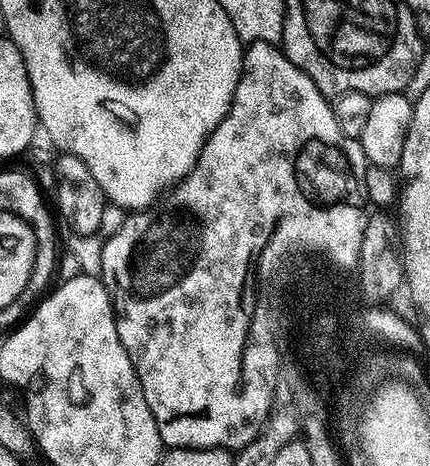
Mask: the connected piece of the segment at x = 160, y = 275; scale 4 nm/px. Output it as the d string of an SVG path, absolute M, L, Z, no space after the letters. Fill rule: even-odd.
M252 43L252 44L249 44L249 45L247 45L247 48L246 48L246 49L245 49L245 50L244 50L244 51L243 51L243 59L242 59L242 76L241 76L241 78L240 78L240 79L239 79L239 80L238 80L238 84L237 84L237 88L236 88L236 94L235 94L235 95L234 95L234 96L233 96L233 101L232 101L232 102L231 102L231 103L230 103L230 109L229 109L229 110L228 110L228 114L227 114L227 115L226 115L226 116L225 116L225 117L224 117L224 119L223 119L223 120L222 120L222 121L221 121L221 122L220 122L220 126L216 126L216 130L215 130L215 131L214 131L214 132L212 132L212 133L210 133L210 135L209 135L209 136L207 136L207 138L206 138L206 144L205 144L205 146L204 146L204 147L203 147L203 148L202 148L202 149L201 149L201 150L200 150L200 154L199 154L199 155L198 155L198 162L197 162L197 164L195 164L195 166L194 166L194 168L193 168L193 169L192 169L192 170L191 170L191 171L190 171L190 174L189 174L189 176L186 176L186 177L185 177L185 178L183 178L183 180L180 180L180 181L178 181L178 183L177 183L177 184L175 184L175 185L173 185L173 187L171 187L171 188L170 188L170 189L169 189L169 191L167 191L167 192L166 192L166 193L165 193L165 195L163 195L163 196L162 196L162 197L161 197L161 199L159 199L159 200L158 200L158 201L157 201L157 202L155 202L155 203L153 203L153 204L151 204L151 205L150 205L150 207L148 207L148 208L143 208L143 209L141 209L141 210L134 210L134 211L131 211L131 212L130 212L130 213L129 213L129 215L127 215L127 218L126 218L126 220L125 220L125 222L124 222L124 223L122 223L122 225L121 225L121 226L120 226L120 230L116 230L116 234L112 234L112 238L108 238L108 239L107 239L107 240L106 240L106 244L105 244L105 245L104 245L104 246L103 246L103 248L102 248L102 274L101 274L101 277L100 277L100 279L101 279L101 281L102 281L102 283L103 283L103 284L105 284L105 286L106 286L106 289L107 289L107 290L109 290L109 292L110 292L110 298L111 298L111 300L113 300L113 302L114 302L114 321L115 321L115 322L116 322L116 330L117 330L117 331L118 331L118 333L119 333L119 334L120 334L120 342L121 342L121 343L122 343L122 345L123 345L123 346L124 346L124 350L128 350L128 358L132 358L132 366L133 366L133 367L134 367L134 369L135 369L135 370L136 370L136 374L137 374L137 375L138 375L138 377L139 377L139 378L140 378L140 386L141 386L141 387L142 387L142 389L143 389L143 390L144 390L144 398L145 398L145 399L146 399L146 400L147 400L147 402L148 402L148 410L152 410L152 418L156 418L156 426L157 426L157 427L158 427L158 429L159 429L159 430L160 430L160 438L161 438L161 439L162 439L162 442L163 442L163 445L165 445L165 447L166 447L166 448L167 448L167 449L171 449L171 448L224 448L224 449L227 449L227 450L239 450L239 449L241 449L241 448L243 448L243 447L245 447L245 445L246 445L246 444L248 444L248 443L250 443L250 442L252 442L252 440L253 440L253 439L254 439L254 438L256 438L256 436L257 436L257 434L256 434L256 433L254 433L254 428L256 428L256 429L258 429L258 430L259 430L259 431L260 431L260 430L261 430L261 428L260 428L260 427L258 427L258 412L246 412L246 416L238 416L238 404L242 404L242 400L238 400L238 396L234 396L234 384L238 384L238 352L242 352L242 336L246 336L246 316L242 316L242 308L238 308L238 303L239 303L239 293L240 293L240 290L241 290L241 289L242 289L242 280L243 280L243 273L244 273L244 272L246 272L246 260L250 260L250 252L254 252L254 248L258 248L258 244L262 244L262 240L266 240L266 232L270 232L270 224L274 224L274 220L278 220L278 216L282 216L282 212L310 212L310 224L314 224L314 228L310 228L310 232L314 232L314 236L318 236L318 244L322 244L322 248L326 248L326 252L330 252L330 256L334 256L334 260L358 260L358 255L359 255L359 254L360 254L360 252L361 252L361 240L362 240L362 239L363 239L363 238L364 238L364 234L365 234L365 226L366 226L366 221L367 221L367 219L368 219L368 211L367 211L367 212L366 212L366 208L367 208L367 209L368 209L368 201L367 201L367 196L366 196L366 190L365 190L365 172L366 172L366 168L367 168L367 163L366 163L366 155L365 155L365 154L364 154L364 150L363 150L363 149L362 149L362 145L360 145L360 143L359 143L359 141L357 141L357 140L353 140L353 139L352 139L352 138L348 138L348 134L344 134L344 133L343 133L343 132L342 132L342 131L341 131L341 130L340 130L340 126L339 126L339 124L338 124L338 123L336 123L336 114L335 114L335 113L334 113L334 109L333 109L333 105L332 105L332 104L331 104L331 101L330 101L330 100L329 100L329 99L328 99L328 98L327 98L327 96L325 96L325 94L324 94L324 93L322 93L322 92L321 92L321 90L320 90L320 89L319 89L319 88L318 88L318 87L317 87L317 86L316 86L316 84L315 84L315 83L314 83L314 82L312 82L312 80L311 80L311 78L309 78L309 77L308 77L308 76L307 76L307 75L306 75L306 74L304 74L304 72L303 72L303 71L302 71L302 70L300 70L300 68L299 68L299 67L297 67L297 66L296 66L296 65L295 65L295 64L294 64L294 63L292 63L292 62L291 62L291 60L290 60L290 59L289 59L289 58L288 58L288 57L287 57L287 56L285 56L285 53L284 53L284 52L282 52L282 50L281 50L281 49L280 49L280 48L279 48L279 47L278 47L278 46L277 46L277 45L273 45L273 44L270 44L270 43Z

